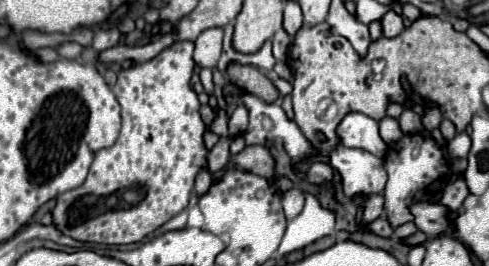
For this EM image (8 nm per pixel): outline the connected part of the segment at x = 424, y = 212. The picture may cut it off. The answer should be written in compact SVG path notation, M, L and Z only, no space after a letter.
M411 203L411 215L413 223L419 231L423 231L427 237L435 237L439 233L451 233L449 231L449 219L447 209L437 203Z

